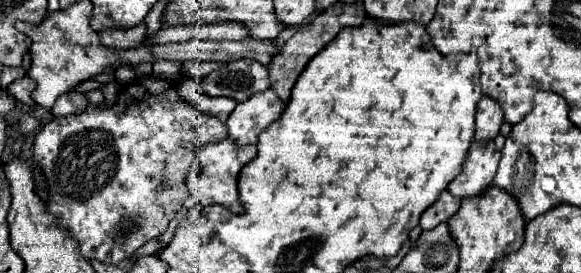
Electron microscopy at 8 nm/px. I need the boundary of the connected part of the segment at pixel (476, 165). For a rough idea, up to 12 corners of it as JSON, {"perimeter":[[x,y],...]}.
{"perimeter":[[473,140],[447,190],[459,200],[485,192],[501,152]]}

